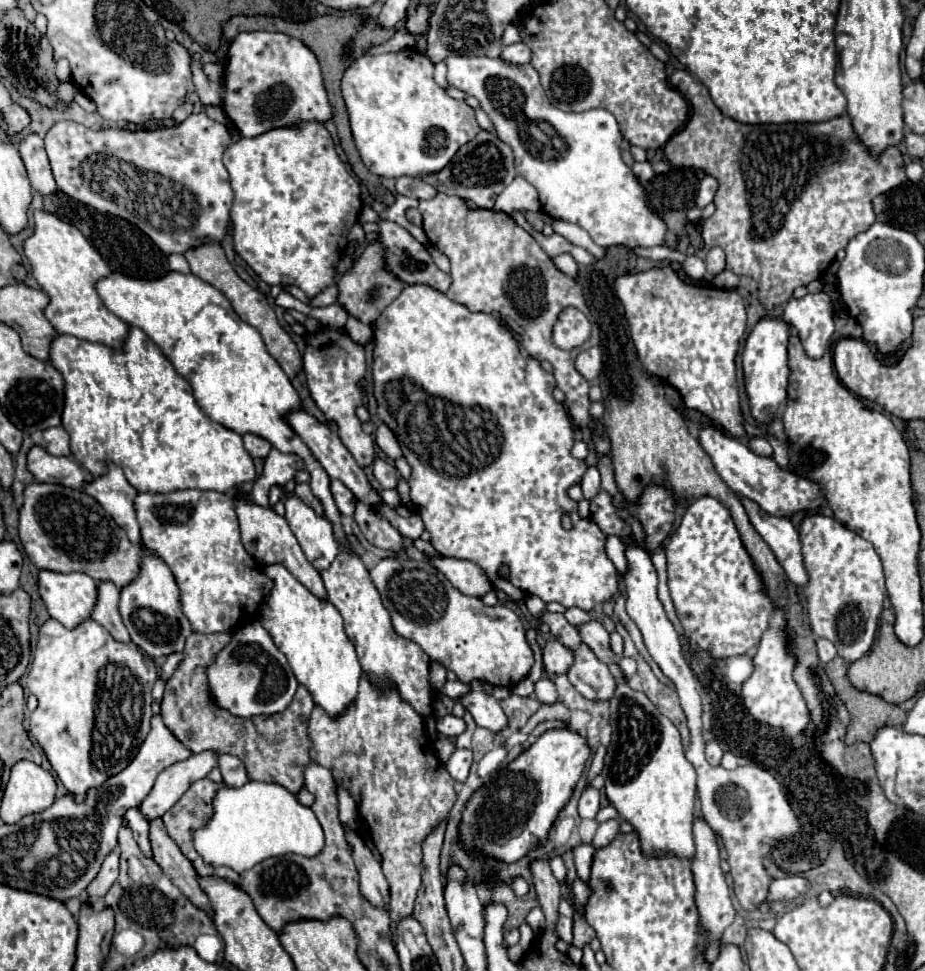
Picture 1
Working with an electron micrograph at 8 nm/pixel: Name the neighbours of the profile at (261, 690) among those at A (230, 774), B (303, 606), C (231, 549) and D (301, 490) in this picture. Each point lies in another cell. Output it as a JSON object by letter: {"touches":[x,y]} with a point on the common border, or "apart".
{"A":"apart","B":{"touches":[279,650]},"C":{"touches":[243,623]},"D":"apart"}

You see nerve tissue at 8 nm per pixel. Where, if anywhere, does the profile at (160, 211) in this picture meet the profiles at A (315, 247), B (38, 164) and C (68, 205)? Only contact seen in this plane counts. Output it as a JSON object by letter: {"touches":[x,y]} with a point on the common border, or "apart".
{"A":{"touches":[230,185]},"B":{"touches":[50,165]},"C":{"touches":[118,217]}}

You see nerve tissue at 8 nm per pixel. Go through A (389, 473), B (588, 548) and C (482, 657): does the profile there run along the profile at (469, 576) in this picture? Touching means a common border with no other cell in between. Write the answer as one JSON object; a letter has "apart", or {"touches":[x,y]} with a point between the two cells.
{"A":"apart","B":{"touches":[474,563]},"C":{"touches":[453,584]}}

